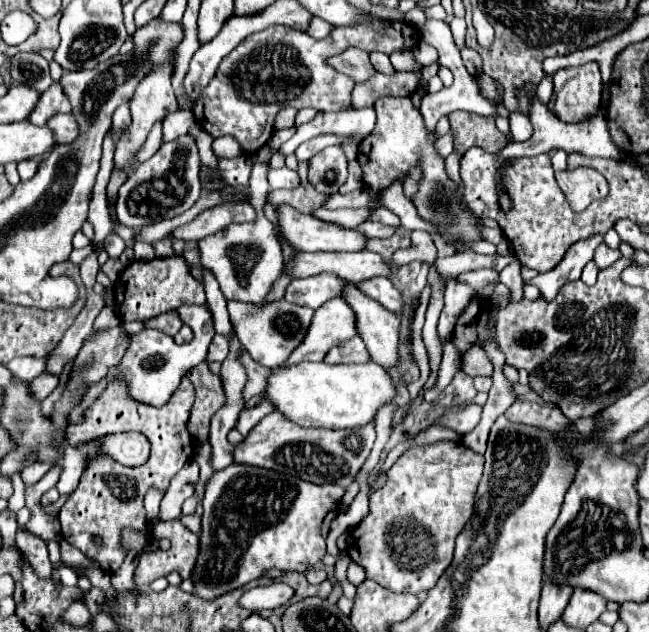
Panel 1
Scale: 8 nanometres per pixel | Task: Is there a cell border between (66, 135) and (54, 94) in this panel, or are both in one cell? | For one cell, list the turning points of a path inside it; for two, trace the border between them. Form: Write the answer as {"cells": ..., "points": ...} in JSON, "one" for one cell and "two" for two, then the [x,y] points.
{"cells":"two","points":[[45,126],[45,124],[48,122],[48,119],[51,119],[54,115],[71,114]]}

